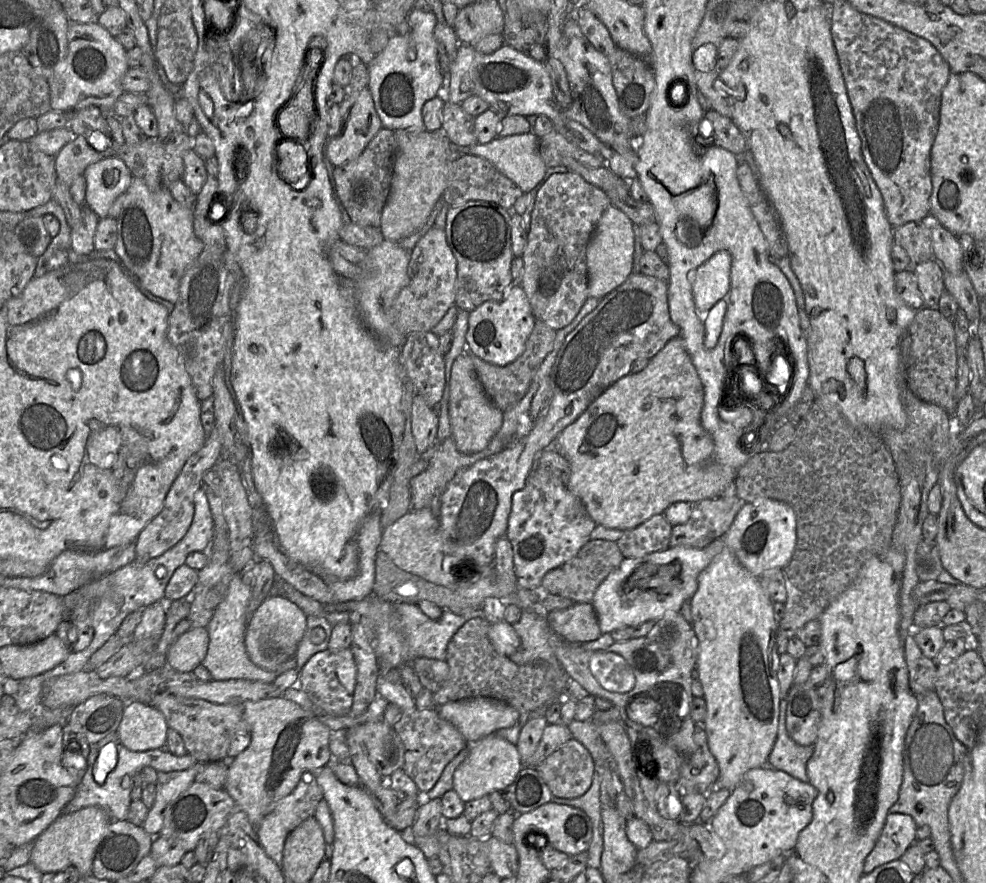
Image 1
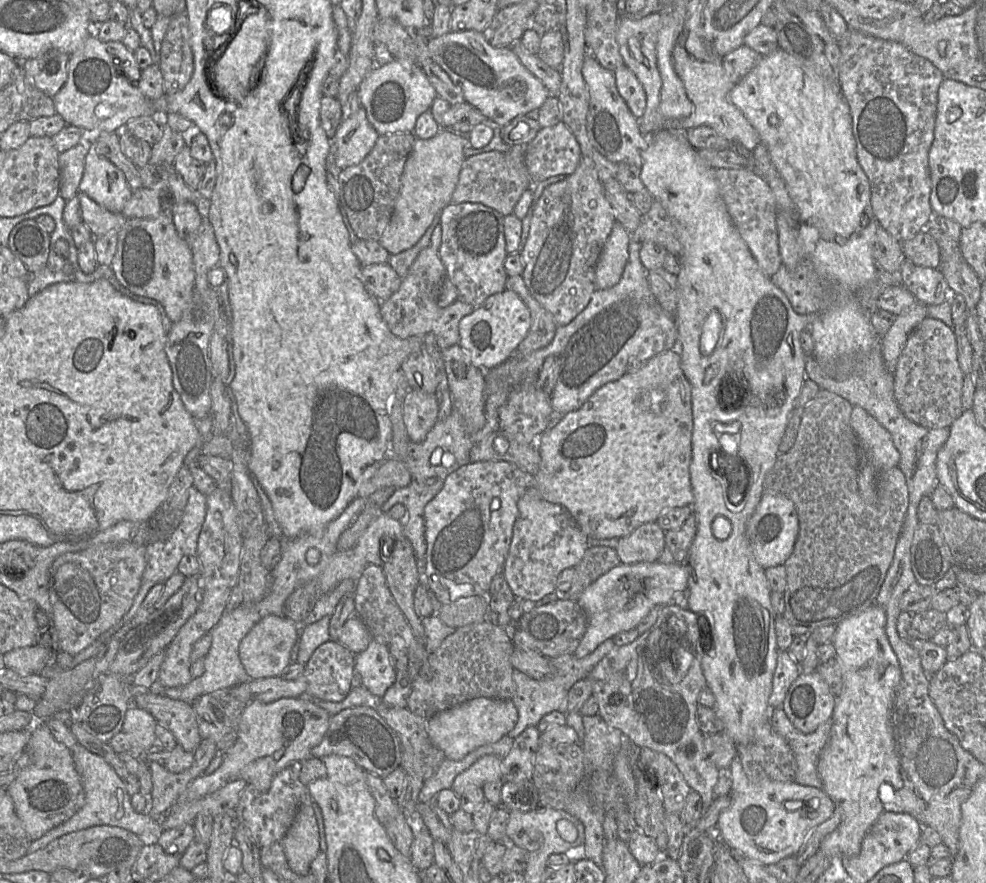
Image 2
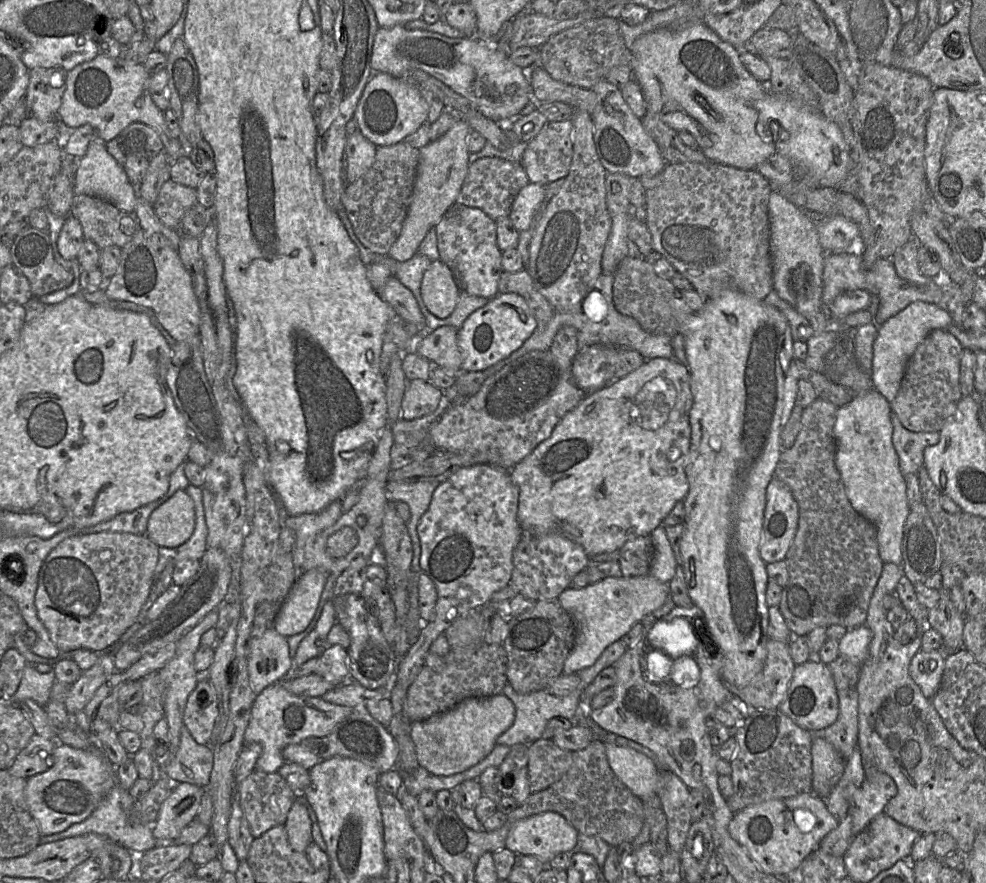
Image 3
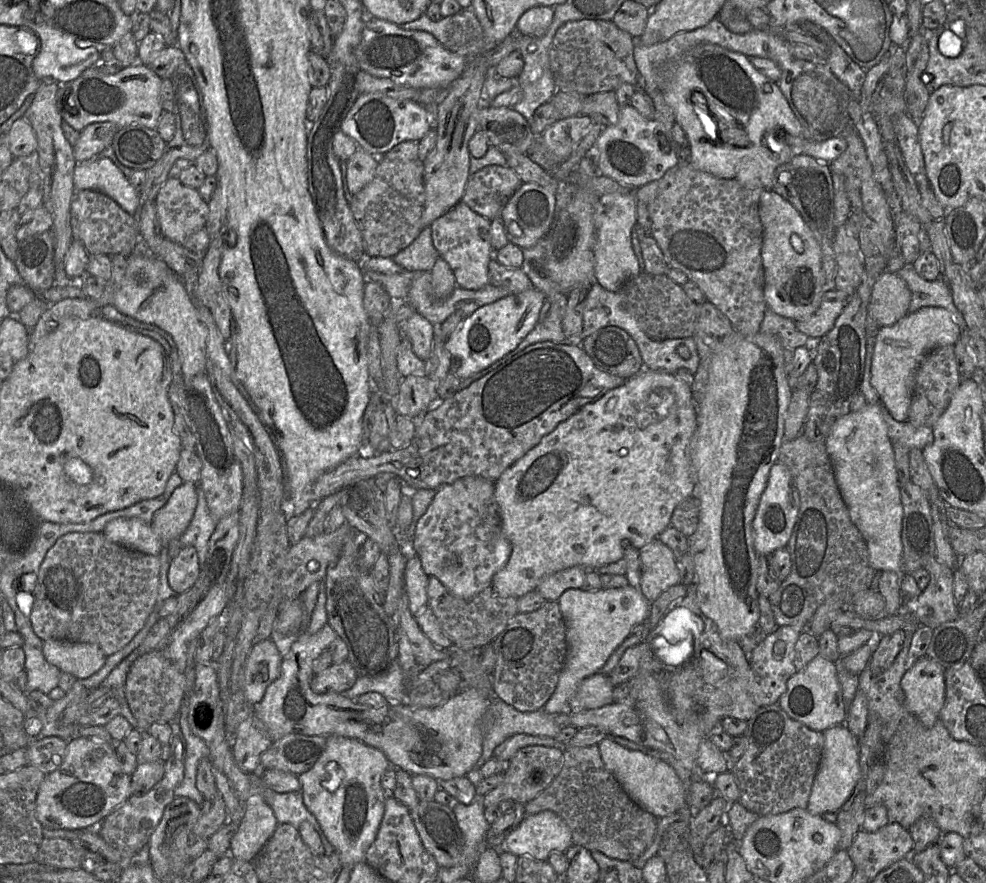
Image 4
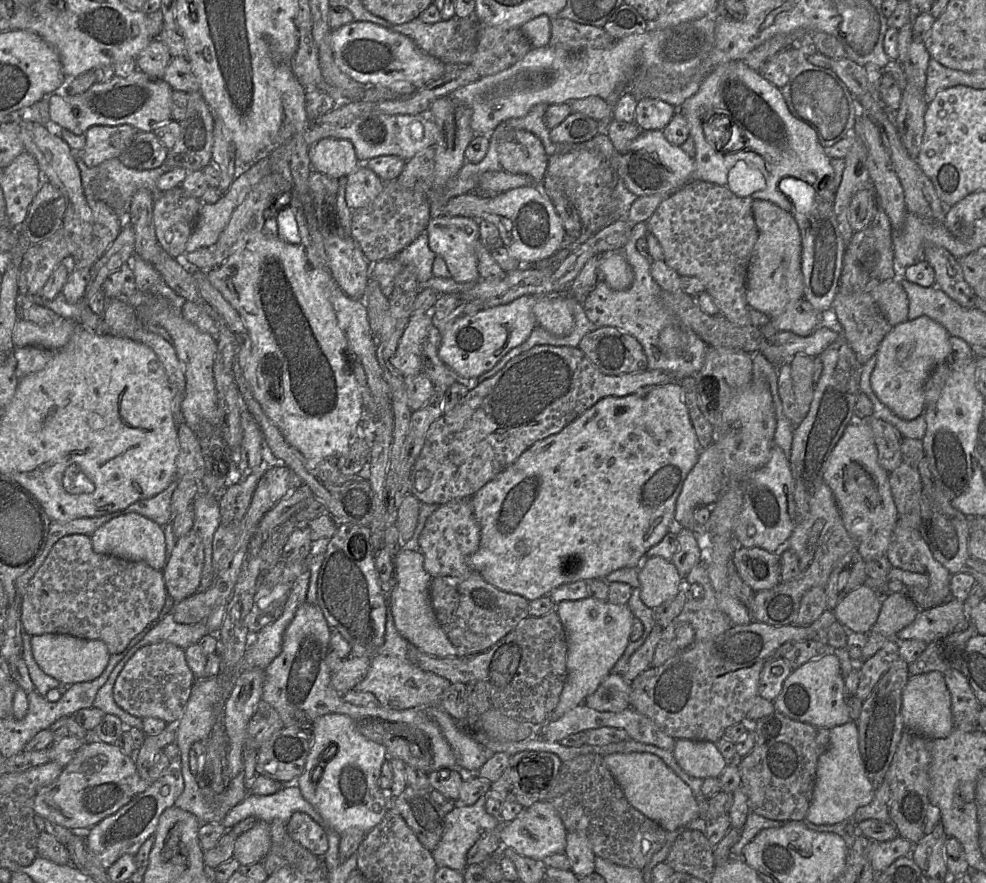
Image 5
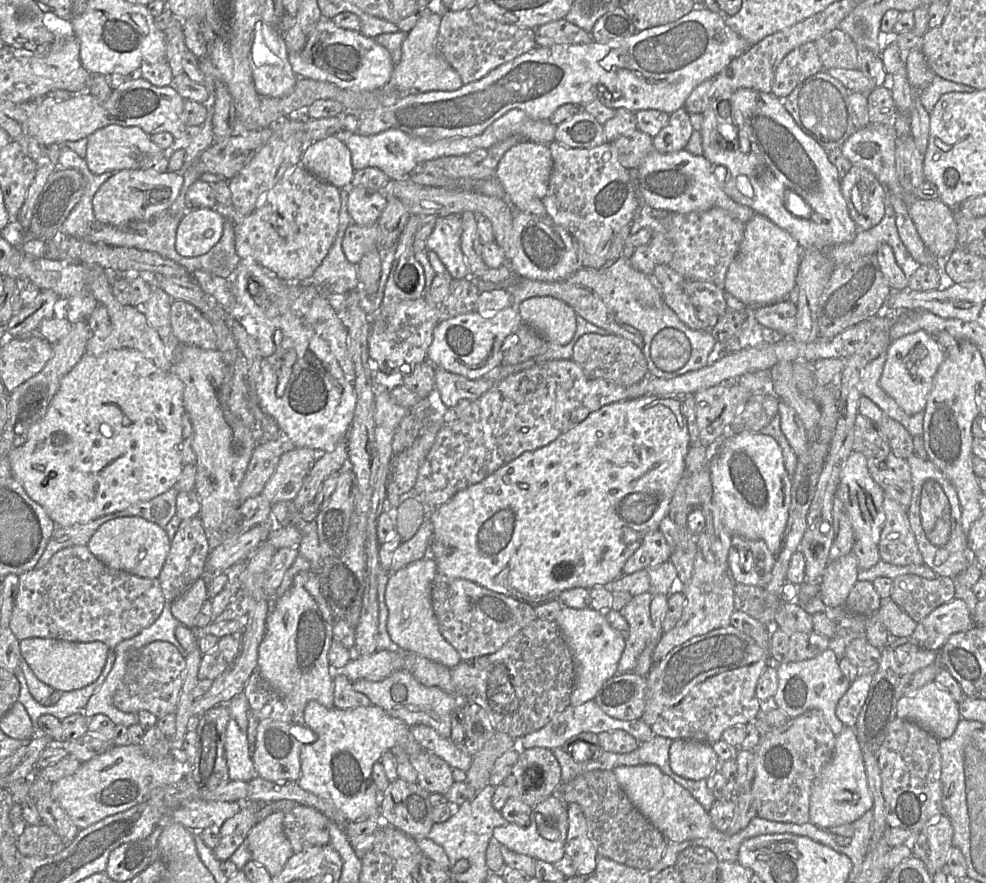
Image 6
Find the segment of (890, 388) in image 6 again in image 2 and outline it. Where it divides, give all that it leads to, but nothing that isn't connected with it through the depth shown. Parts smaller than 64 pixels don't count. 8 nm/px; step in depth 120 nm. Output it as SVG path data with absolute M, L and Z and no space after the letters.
M918 301L898 315L882 337L882 357L885 367L890 373L894 374L910 333L927 316L927 305Z

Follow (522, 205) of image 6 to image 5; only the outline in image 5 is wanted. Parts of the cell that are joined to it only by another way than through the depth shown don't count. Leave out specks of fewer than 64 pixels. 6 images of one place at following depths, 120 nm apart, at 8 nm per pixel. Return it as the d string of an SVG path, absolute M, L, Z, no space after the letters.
M509 128L499 133L496 142L501 171L526 175L541 188L549 157L540 139L527 130Z

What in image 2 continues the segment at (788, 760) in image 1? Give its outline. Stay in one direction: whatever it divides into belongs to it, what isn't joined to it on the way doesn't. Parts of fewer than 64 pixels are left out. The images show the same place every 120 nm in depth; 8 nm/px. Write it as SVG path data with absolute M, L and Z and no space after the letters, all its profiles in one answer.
M780 706L772 708L771 724L794 753L797 763L795 782L802 786L823 789L817 766L820 754L830 737L832 718L821 724L814 732L804 734L793 726Z

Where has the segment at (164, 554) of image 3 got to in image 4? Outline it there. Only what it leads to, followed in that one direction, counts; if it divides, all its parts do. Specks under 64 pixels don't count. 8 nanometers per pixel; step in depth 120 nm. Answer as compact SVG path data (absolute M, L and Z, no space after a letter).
M197 484L197 505L191 522L186 531L180 536L181 548L192 546L196 549L200 568L205 563L208 543L218 521L211 514L204 491Z

